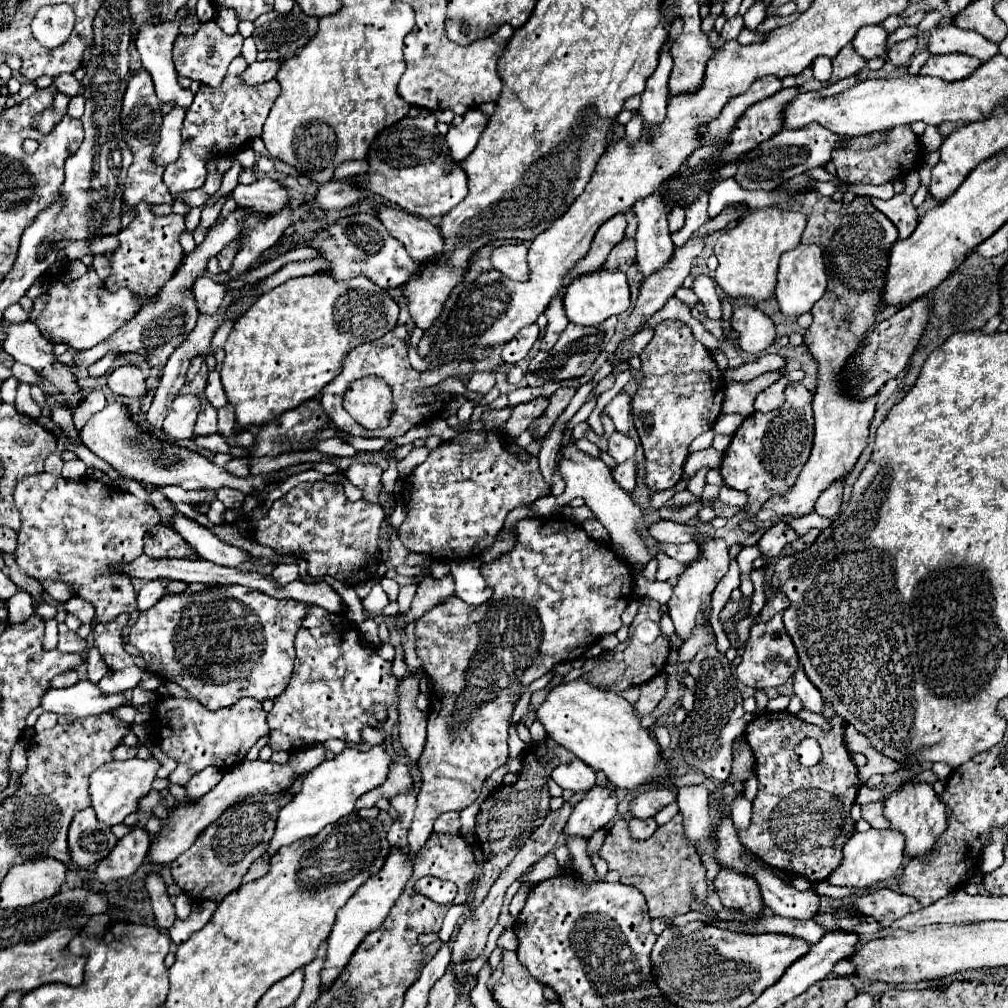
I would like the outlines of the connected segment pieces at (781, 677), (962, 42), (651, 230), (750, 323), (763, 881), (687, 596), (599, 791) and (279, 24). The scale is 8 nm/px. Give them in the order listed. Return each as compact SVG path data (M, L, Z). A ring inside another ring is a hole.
M776 614L770 622L760 622L750 628L750 638L746 642L742 662L736 668L740 682L752 688L768 688L768 686L782 686L790 676L798 670L798 654L784 630L782 614Z
M946 24L934 28L928 40L930 54L968 54L976 56L982 62L988 62L992 56L998 54L998 44L988 42L984 36L976 34L974 30L960 30L954 24Z
M660 194L646 196L634 204L634 214L638 218L638 234L636 234L636 266L638 272L646 278L648 274L654 274L668 262L668 256L672 256L674 244L668 232L668 210L662 202Z
M752 306L734 308L732 328L740 334L738 344L748 354L764 352L776 340L774 322L766 314L762 314L758 308L752 308Z
M752 862L752 870L756 876L756 882L762 890L764 904L774 910L776 916L792 918L792 920L810 920L818 914L820 896L816 890L796 890L792 886L786 886L784 880L780 880L774 870L762 868L760 864Z
M700 536L700 558L696 558L696 562L690 562L686 566L686 570L678 576L676 584L672 586L672 598L668 602L668 610L670 610L670 618L674 620L676 626L676 634L686 640L694 626L696 626L696 616L702 610L702 606L706 606L710 602L710 594L714 592L716 584L722 580L722 576L728 572L730 566L730 558L728 558L728 546L724 540L718 538L710 538L710 536Z
M594 786L576 804L568 824L564 826L566 838L590 838L596 830L610 824L616 816L616 792L610 788Z
M298 6L290 14L262 14L254 22L254 42L258 52L276 50L282 58L292 58L316 32L318 20L306 16Z

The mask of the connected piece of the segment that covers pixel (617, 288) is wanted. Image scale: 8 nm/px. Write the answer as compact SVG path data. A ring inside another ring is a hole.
M604 268L576 278L572 282L572 286L566 288L566 294L564 294L566 316L570 322L576 322L580 326L596 326L610 316L618 316L618 314L626 312L628 306L630 306L630 286L626 282L626 274L608 272Z

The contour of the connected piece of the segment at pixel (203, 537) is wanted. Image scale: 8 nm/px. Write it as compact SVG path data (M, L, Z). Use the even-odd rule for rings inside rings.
M176 514L176 518L172 518L172 528L200 554L200 558L208 562L214 562L218 566L232 566L240 570L254 570L266 576L271 575L274 570L272 564L256 566L246 552L222 542L210 528L198 524L192 518Z

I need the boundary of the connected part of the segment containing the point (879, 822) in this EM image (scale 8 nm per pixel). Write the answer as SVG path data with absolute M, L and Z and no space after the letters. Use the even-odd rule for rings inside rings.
M870 802L862 806L862 818L870 822L872 828L888 828L888 818L882 814L882 802Z

